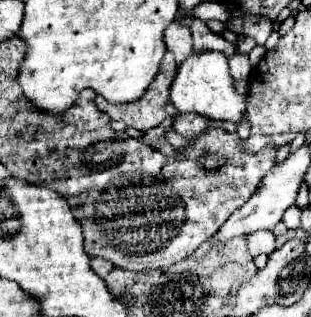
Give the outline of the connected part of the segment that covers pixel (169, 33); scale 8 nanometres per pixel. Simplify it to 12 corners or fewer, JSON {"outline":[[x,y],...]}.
{"outline":[[173,22],[167,50],[185,62],[193,48],[191,28]]}

